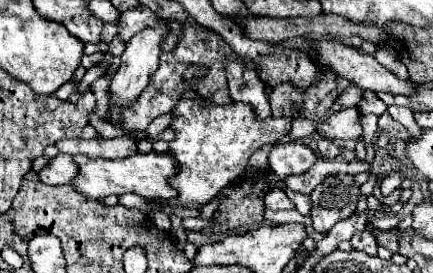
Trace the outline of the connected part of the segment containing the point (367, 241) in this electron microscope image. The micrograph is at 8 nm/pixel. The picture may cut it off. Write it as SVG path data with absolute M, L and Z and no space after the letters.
M367 229L355 233L353 239L351 239L351 245L353 245L353 249L365 251L367 255L377 255L377 241L375 241L375 237Z

